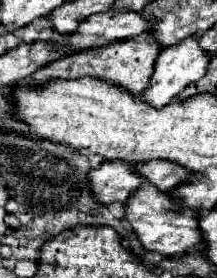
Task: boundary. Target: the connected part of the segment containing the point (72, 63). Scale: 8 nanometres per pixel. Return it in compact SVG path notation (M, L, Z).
M145 32L141 36L127 38L121 42L111 42L101 48L89 48L89 50L75 52L71 56L63 56L63 58L51 62L49 66L43 66L41 70L37 70L25 82L41 84L41 82L47 82L49 78L73 80L73 78L81 78L81 76L93 76L93 78L103 78L103 80L115 82L121 88L129 90L131 94L141 94L141 90L145 90L149 84L149 78L153 74L153 66L155 66L159 52L161 52L161 48L159 48L159 42L155 42L155 36L151 32Z

